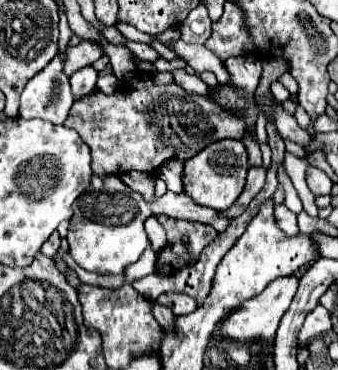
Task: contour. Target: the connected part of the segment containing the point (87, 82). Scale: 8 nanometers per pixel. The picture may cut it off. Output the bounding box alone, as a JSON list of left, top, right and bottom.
[70,67,98,101]

